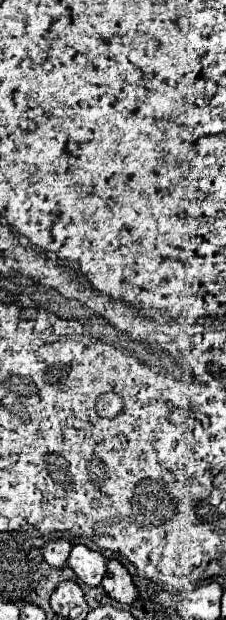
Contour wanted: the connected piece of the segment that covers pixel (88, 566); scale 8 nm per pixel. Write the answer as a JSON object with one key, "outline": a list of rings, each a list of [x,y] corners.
{"outline":[[[75,543],[71,553],[69,553],[69,559],[67,559],[67,565],[75,571],[75,575],[95,587],[101,583],[103,579],[103,573],[105,573],[105,559],[99,551],[95,549],[89,549],[87,545],[83,543]]]}

